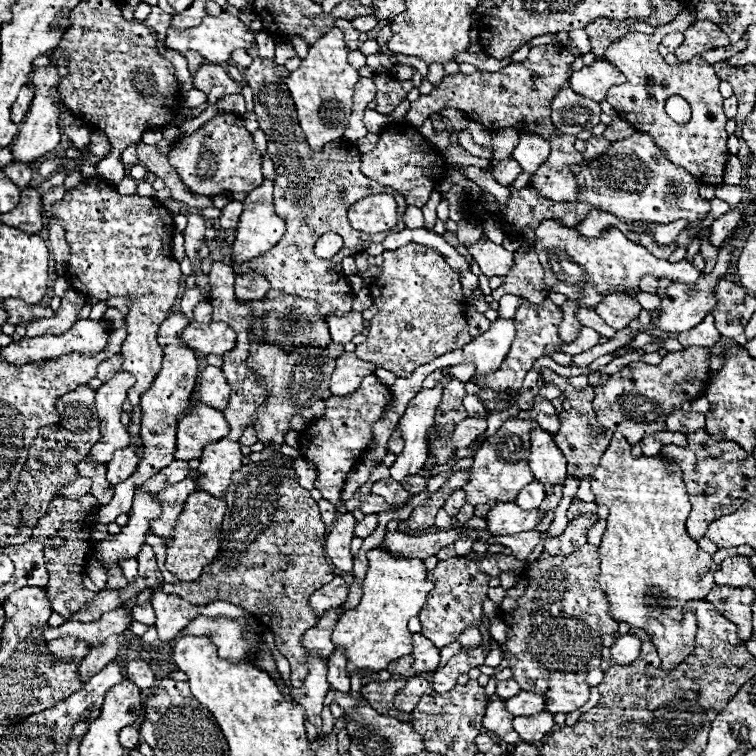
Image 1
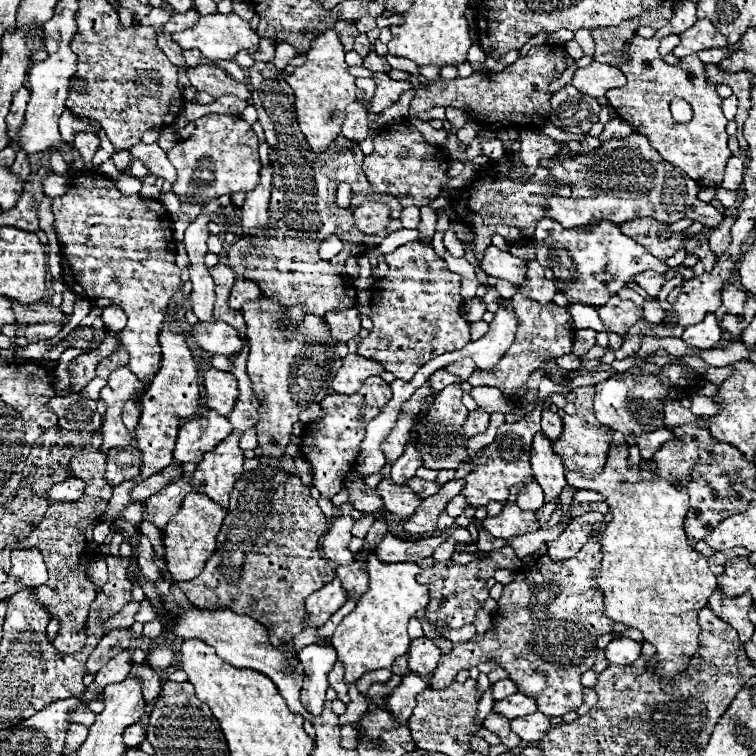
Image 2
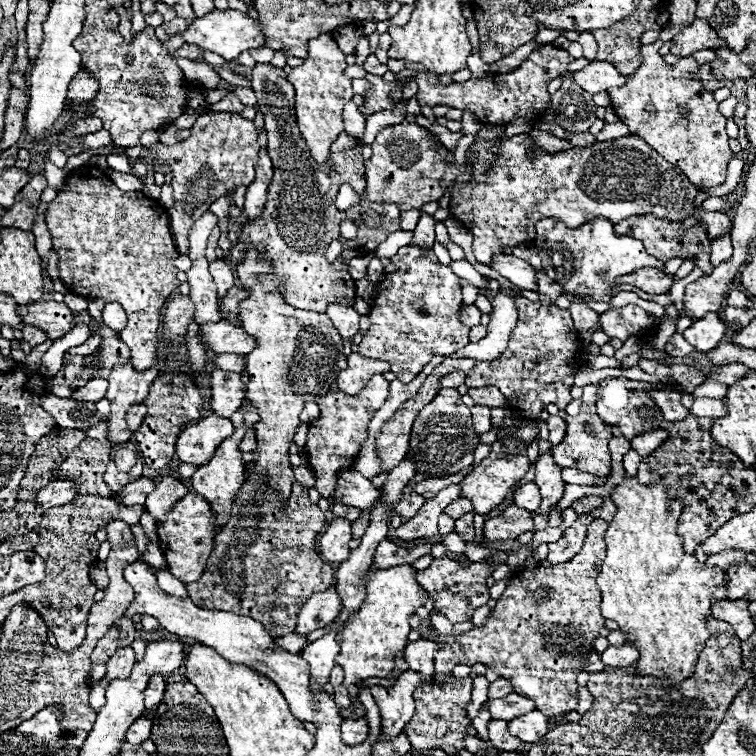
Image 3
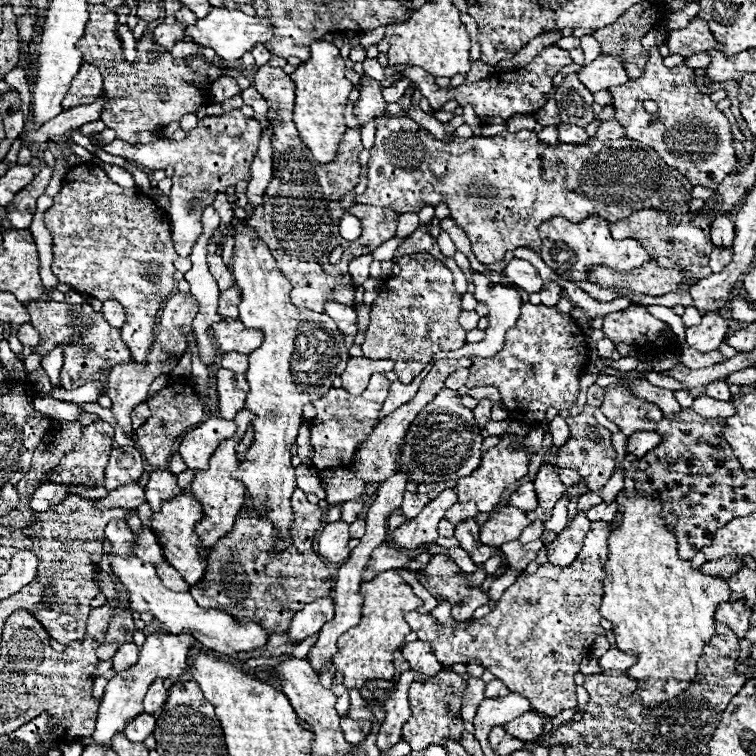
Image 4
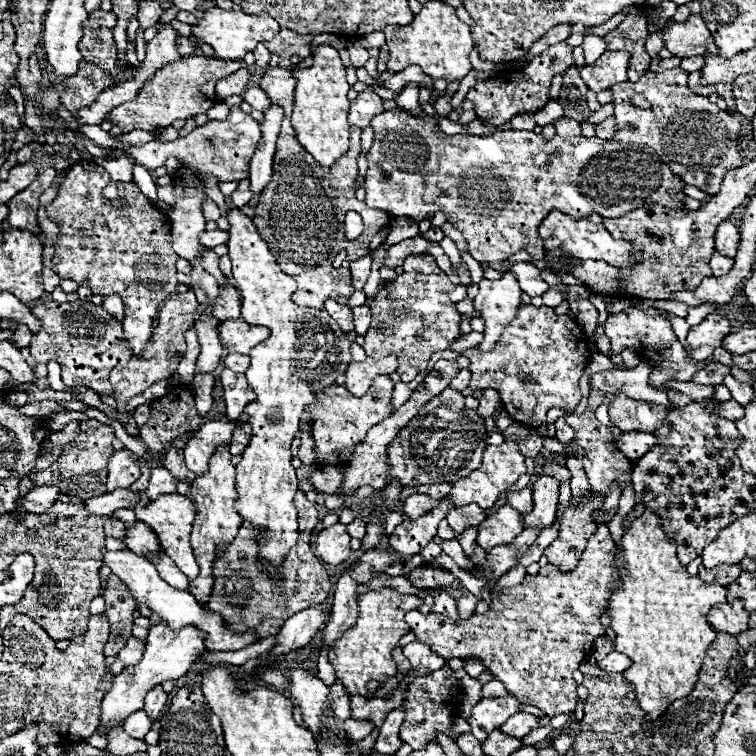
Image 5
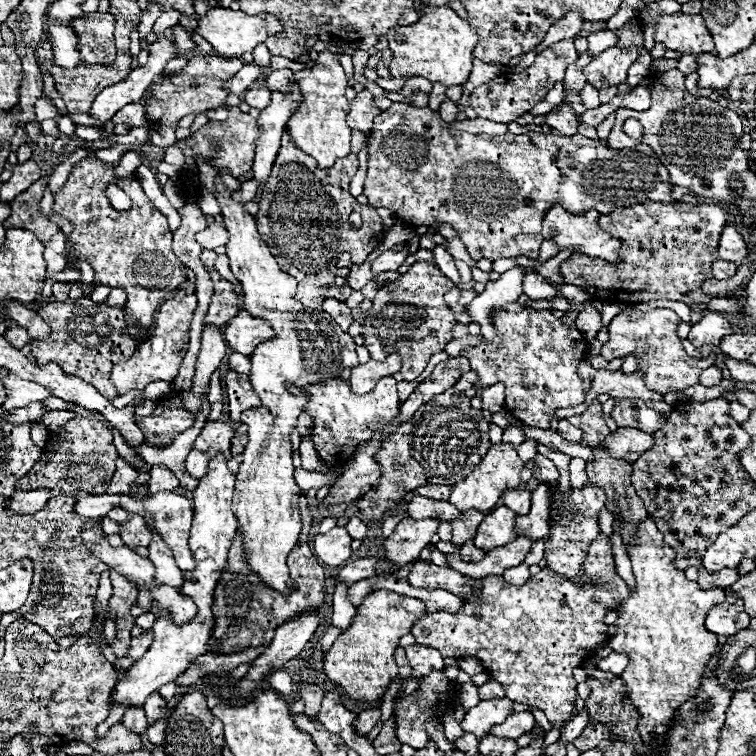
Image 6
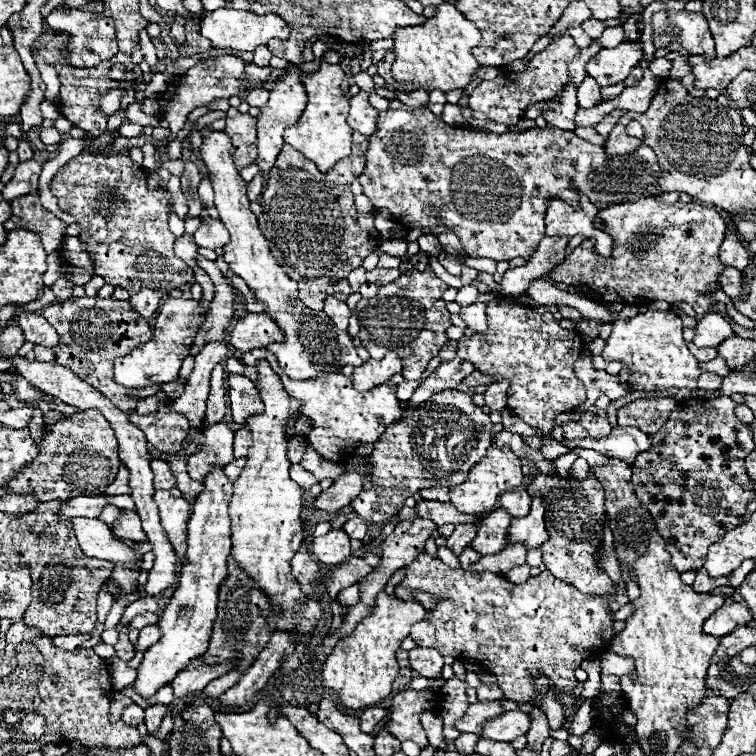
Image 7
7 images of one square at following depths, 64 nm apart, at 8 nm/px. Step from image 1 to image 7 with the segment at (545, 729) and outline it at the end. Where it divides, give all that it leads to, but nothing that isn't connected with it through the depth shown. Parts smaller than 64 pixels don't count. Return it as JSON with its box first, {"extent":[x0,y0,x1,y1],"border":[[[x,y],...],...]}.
{"extent":[480,710,530,742],"border":[[[508,710],[504,716],[498,716],[496,720],[490,720],[490,724],[484,724],[484,732],[480,732],[480,738],[496,740],[496,742],[512,742],[518,736],[524,736],[530,728],[530,716],[520,710]]]}

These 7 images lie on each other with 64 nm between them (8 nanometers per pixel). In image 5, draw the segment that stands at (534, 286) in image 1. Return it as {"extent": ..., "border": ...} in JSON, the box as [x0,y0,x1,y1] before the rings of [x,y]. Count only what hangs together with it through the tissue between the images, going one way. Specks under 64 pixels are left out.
{"extent":[542,288,564,308],"border":[[[550,288],[550,290],[548,290],[544,296],[542,296],[542,300],[544,300],[544,304],[546,304],[546,306],[556,308],[556,306],[560,306],[560,304],[564,302],[564,294],[560,294],[558,290]]]}

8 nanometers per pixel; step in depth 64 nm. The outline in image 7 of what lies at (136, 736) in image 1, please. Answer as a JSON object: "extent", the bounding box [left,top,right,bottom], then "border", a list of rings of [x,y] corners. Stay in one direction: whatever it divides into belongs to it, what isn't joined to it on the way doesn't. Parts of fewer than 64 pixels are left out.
{"extent":[122,704,144,726],"border":[[[130,704],[130,706],[126,706],[124,712],[122,712],[122,720],[124,720],[126,724],[136,726],[138,722],[144,720],[144,708],[140,708],[138,704]]]}

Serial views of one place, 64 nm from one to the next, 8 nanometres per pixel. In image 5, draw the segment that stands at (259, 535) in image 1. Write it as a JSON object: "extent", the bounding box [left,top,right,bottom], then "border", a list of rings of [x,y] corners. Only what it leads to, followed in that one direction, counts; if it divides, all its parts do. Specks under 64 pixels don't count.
{"extent":[208,490,330,640],"border":[[[302,490],[296,492],[294,502],[298,508],[300,536],[298,536],[298,544],[290,550],[290,554],[282,562],[282,570],[280,570],[280,574],[284,576],[282,586],[276,586],[268,578],[268,574],[262,572],[254,564],[256,554],[258,554],[254,536],[258,530],[252,526],[242,524],[234,542],[228,544],[214,562],[212,572],[214,572],[216,580],[214,580],[210,600],[208,600],[208,608],[212,612],[220,612],[220,616],[224,616],[224,624],[228,624],[228,628],[232,628],[232,632],[248,632],[248,628],[252,628],[256,632],[256,640],[274,636],[274,634],[278,634],[278,630],[272,630],[272,628],[282,628],[284,620],[288,620],[296,612],[322,604],[328,598],[330,576],[324,570],[324,564],[310,550],[310,536],[312,536],[312,528],[318,522],[318,510],[312,502],[306,500]]]}

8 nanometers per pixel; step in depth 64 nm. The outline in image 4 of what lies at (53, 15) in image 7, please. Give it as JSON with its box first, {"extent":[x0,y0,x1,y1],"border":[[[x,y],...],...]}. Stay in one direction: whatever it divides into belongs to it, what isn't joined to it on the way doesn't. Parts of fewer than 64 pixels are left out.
{"extent":[80,4,226,144],"border":[[[104,4],[88,6],[90,20],[86,24],[86,34],[80,38],[80,52],[84,62],[94,64],[104,76],[104,94],[112,100],[106,104],[100,120],[112,130],[116,130],[120,140],[130,144],[136,142],[136,134],[140,130],[156,132],[162,126],[178,122],[184,114],[196,112],[200,104],[212,104],[210,100],[210,86],[220,76],[226,74],[224,64],[206,62],[202,56],[192,56],[188,60],[176,60],[168,52],[160,52],[158,60],[150,64],[150,50],[154,46],[150,36],[142,36],[136,42],[138,60],[134,64],[126,64],[122,56],[120,40],[116,38],[116,12],[106,8]]]}

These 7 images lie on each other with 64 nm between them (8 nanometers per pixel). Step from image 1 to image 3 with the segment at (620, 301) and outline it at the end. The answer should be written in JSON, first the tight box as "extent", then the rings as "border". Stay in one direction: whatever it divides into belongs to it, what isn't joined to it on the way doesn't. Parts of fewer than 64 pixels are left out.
{"extent":[600,304,656,342],"border":[[[628,304],[624,308],[616,308],[600,314],[600,324],[608,338],[618,338],[626,342],[632,336],[644,340],[644,332],[652,330],[656,326],[656,320],[640,306]]]}

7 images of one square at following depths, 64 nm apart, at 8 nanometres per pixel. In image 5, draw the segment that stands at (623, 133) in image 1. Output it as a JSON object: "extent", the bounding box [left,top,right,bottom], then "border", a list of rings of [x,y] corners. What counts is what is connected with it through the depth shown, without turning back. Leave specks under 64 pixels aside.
{"extent":[596,116,616,140],"border":[[[608,116],[604,122],[596,124],[596,136],[602,138],[602,140],[610,140],[612,134],[614,134],[614,130],[616,130],[616,120],[614,120],[614,116]]]}

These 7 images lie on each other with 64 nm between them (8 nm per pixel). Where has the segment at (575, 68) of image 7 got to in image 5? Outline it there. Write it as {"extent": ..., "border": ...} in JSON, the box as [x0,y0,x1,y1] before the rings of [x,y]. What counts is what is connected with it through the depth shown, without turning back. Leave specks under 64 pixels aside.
{"extent":[558,74,590,122],"border":[[[564,74],[564,82],[562,82],[560,98],[558,98],[558,102],[564,106],[564,116],[568,116],[576,122],[586,120],[586,116],[590,114],[590,110],[586,106],[586,90],[588,90],[588,86],[584,84],[584,80],[580,76]]]}

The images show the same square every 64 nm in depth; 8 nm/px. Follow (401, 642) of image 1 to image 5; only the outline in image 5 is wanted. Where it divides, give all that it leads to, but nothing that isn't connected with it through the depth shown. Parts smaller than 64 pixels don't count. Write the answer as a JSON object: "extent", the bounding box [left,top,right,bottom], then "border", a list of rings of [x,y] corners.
{"extent":[328,588,424,698],"border":[[[392,588],[372,590],[358,598],[360,616],[356,624],[348,632],[344,632],[344,636],[340,636],[328,652],[328,662],[334,666],[336,678],[342,680],[350,696],[360,694],[364,698],[374,698],[374,692],[368,690],[368,682],[376,680],[384,684],[392,676],[396,676],[396,664],[392,660],[392,650],[398,646],[398,640],[410,632],[404,616],[406,612],[416,610],[422,604],[424,604],[422,598],[398,594]]]}

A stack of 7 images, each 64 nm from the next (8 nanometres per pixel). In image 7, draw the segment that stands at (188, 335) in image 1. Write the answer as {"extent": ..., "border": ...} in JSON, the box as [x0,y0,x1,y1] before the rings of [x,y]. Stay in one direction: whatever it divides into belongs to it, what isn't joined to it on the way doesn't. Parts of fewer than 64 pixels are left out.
{"extent":[230,314,284,352],"border":[[[246,314],[238,320],[232,330],[230,344],[238,352],[248,352],[252,348],[266,348],[268,344],[284,342],[284,334],[268,314]]]}

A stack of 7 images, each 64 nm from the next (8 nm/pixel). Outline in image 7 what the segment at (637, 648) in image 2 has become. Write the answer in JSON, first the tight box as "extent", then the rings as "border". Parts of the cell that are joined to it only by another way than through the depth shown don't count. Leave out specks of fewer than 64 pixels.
{"extent":[602,652,634,676],"border":[[[606,652],[602,656],[602,676],[634,676],[634,664],[630,658],[618,656],[614,652]]]}

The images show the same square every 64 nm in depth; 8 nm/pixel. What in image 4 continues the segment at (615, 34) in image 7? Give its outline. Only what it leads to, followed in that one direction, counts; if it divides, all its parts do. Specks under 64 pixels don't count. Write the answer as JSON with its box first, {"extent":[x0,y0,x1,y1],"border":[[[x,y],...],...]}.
{"extent":[580,36,602,64],"border":[[[582,36],[582,40],[580,40],[580,48],[584,50],[586,64],[590,64],[592,60],[596,60],[596,58],[602,54],[600,42],[598,42],[594,36]]]}

